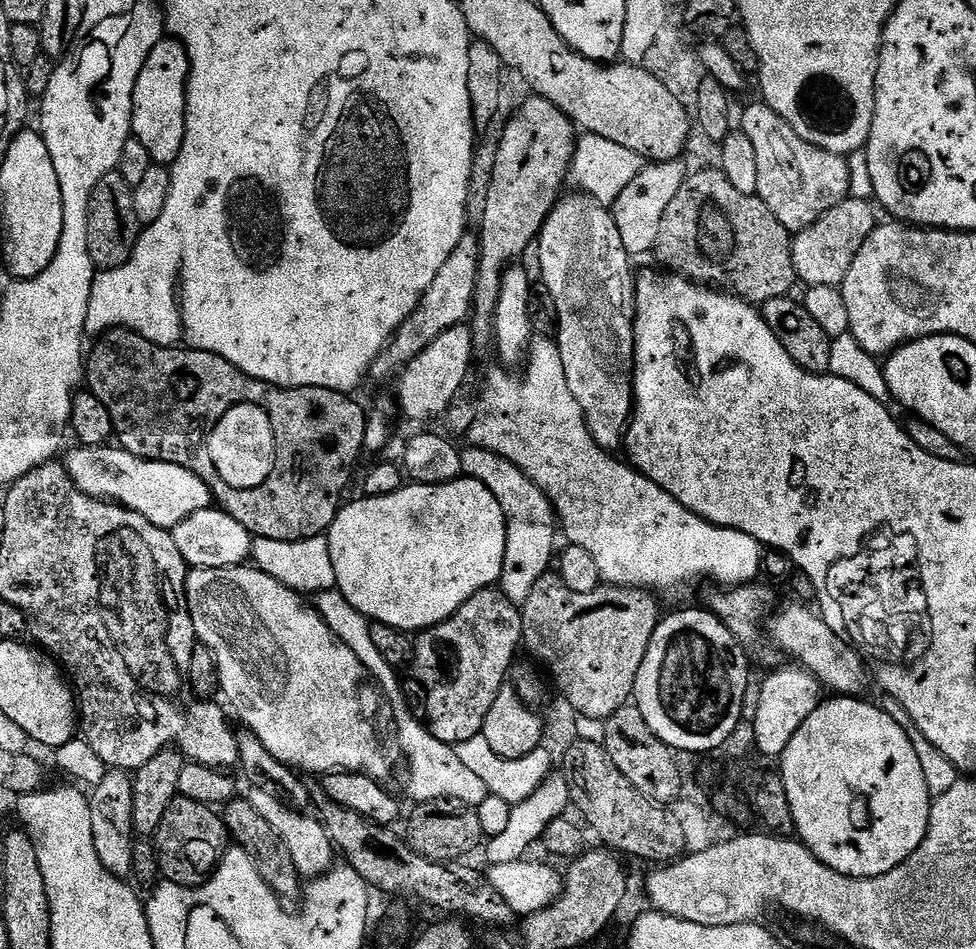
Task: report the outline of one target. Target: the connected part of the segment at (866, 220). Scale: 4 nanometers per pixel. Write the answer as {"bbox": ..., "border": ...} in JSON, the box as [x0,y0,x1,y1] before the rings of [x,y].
{"bbox":[792,198,878,286],"border":[[[849,198],[834,206],[818,222],[809,228],[795,233],[792,241],[792,257],[797,281],[809,286],[840,286],[853,264],[858,250],[862,250],[862,242],[870,238],[872,231],[878,226],[877,209],[867,200]]]}

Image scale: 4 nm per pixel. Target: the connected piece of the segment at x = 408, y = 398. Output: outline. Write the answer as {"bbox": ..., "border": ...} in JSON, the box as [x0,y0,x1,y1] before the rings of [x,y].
{"bbox":[398,323,472,420],"border":[[[467,323],[456,328],[446,330],[440,334],[410,362],[407,368],[400,373],[400,396],[398,408],[408,420],[432,420],[435,416],[443,417],[456,397],[461,395],[460,387],[468,380],[468,371],[472,368],[472,330]]]}

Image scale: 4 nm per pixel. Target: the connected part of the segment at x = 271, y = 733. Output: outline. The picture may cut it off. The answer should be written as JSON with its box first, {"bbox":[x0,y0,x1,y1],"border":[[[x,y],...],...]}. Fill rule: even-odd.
{"bbox":[186,566,392,781],"border":[[[241,566],[192,568],[186,594],[196,640],[211,650],[216,659],[222,696],[236,707],[237,714],[244,719],[243,727],[251,730],[274,758],[301,773],[361,772],[375,780],[387,781],[392,764],[384,757],[375,730],[360,713],[360,659],[333,634],[301,593],[255,566]]]}

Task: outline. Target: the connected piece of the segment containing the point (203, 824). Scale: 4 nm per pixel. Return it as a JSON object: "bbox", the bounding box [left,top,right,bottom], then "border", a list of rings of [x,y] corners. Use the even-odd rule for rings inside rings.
{"bbox":[154,794,230,888],"border":[[[178,794],[174,798],[174,802],[170,802],[170,806],[158,826],[154,837],[154,847],[160,863],[160,875],[167,883],[187,888],[199,888],[201,884],[208,881],[208,877],[220,865],[222,857],[228,853],[230,837],[228,827],[224,824],[223,815],[215,807],[202,802],[194,802],[190,798]]]}

